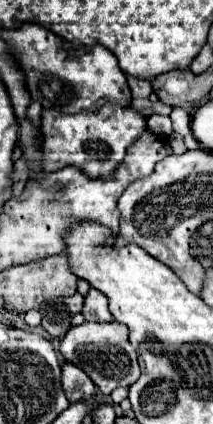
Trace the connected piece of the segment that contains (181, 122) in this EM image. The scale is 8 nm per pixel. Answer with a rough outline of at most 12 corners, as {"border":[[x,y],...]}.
{"border":[[176,107],[170,119],[176,135],[190,133],[190,113]]}

